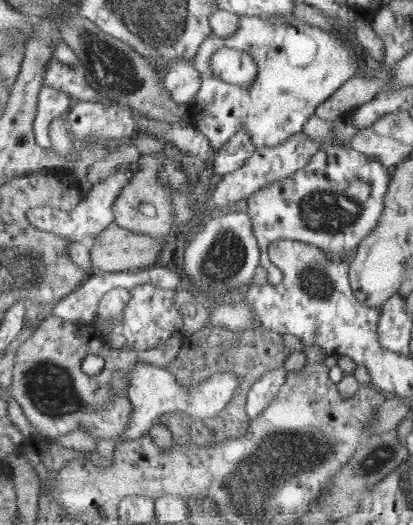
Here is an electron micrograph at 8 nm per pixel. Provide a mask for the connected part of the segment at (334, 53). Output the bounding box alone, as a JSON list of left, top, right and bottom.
[189,16,363,150]

